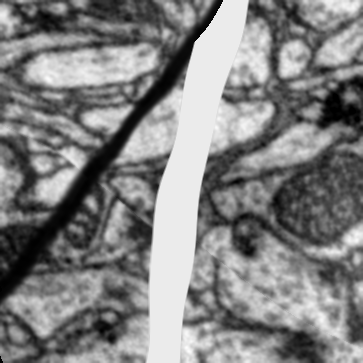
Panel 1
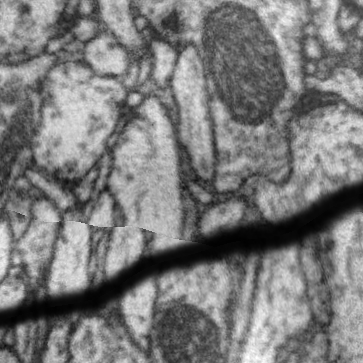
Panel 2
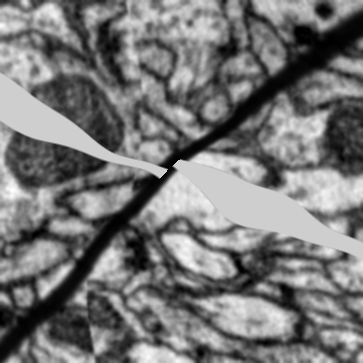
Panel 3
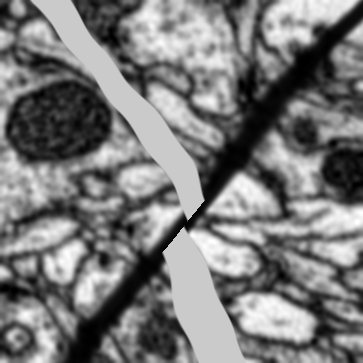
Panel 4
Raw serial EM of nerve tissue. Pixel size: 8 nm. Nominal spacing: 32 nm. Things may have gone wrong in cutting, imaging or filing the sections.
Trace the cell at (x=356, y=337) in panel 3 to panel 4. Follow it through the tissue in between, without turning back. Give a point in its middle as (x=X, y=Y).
(x=354, y=343)

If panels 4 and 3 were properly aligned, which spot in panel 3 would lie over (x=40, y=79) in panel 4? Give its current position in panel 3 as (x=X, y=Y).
(x=53, y=68)

